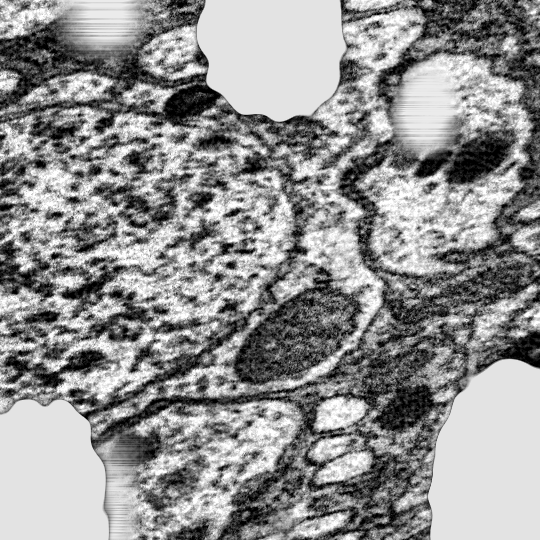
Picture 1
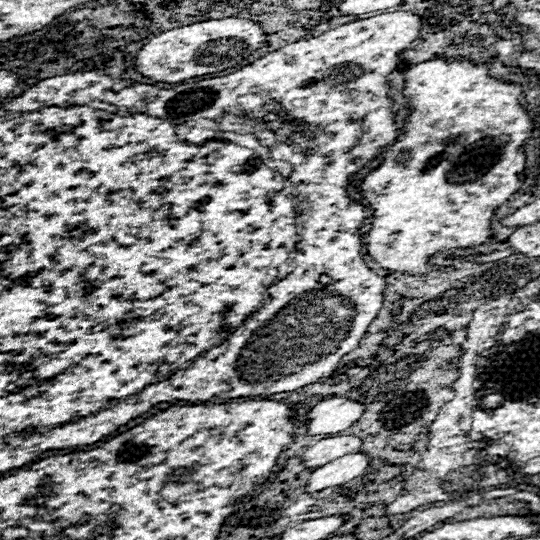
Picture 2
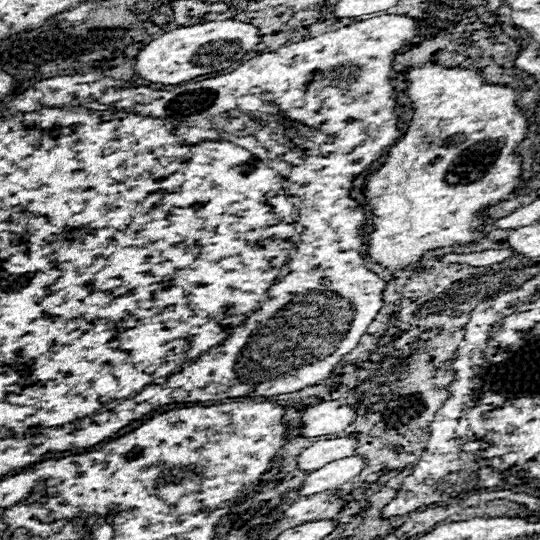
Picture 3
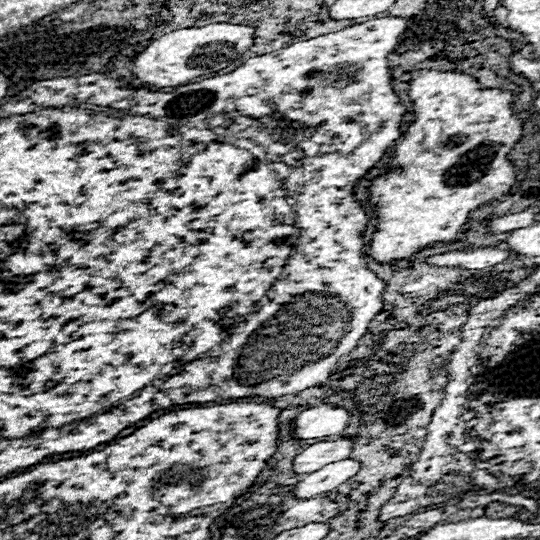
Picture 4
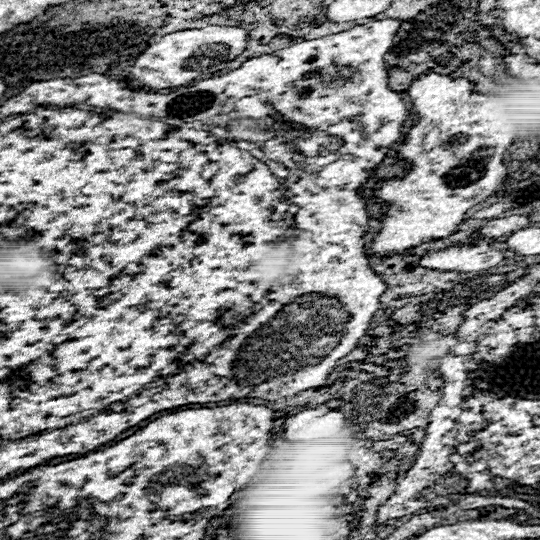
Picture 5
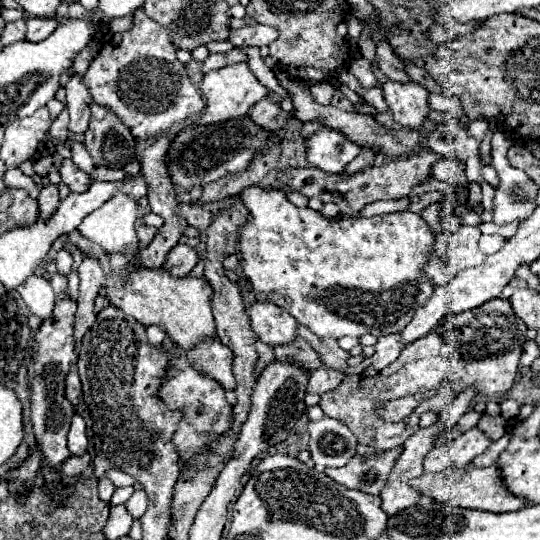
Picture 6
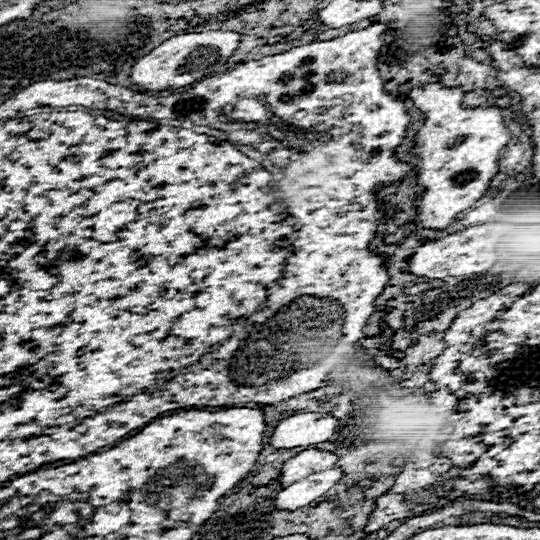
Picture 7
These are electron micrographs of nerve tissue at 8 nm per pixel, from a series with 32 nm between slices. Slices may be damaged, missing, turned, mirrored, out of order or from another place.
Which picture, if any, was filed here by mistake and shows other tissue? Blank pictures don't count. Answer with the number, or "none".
6

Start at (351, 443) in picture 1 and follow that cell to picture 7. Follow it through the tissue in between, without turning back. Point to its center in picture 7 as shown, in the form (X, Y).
(307, 463)

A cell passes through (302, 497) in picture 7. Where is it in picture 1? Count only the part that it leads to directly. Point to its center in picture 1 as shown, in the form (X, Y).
(339, 471)

